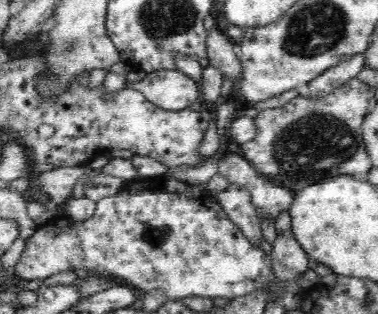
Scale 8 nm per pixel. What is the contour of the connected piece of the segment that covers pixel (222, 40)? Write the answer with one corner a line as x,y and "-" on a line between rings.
212,26
208,30
208,64
218,66
228,80
236,80
244,72
244,66
240,58
236,58
236,54
232,52
232,46
236,46
236,42
232,42
224,30
220,30
218,26

